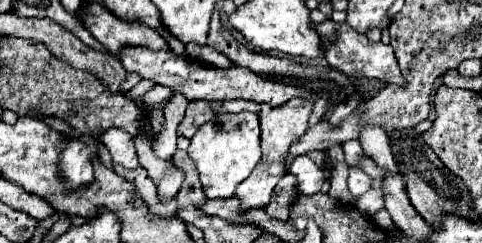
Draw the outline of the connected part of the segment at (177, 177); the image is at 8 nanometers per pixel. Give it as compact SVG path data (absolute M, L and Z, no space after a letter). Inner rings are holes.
M178 167L168 169L168 171L162 175L160 183L156 185L160 203L164 203L164 205L166 205L166 203L170 203L170 201L178 195L182 181L184 181L184 171L182 171L182 169L178 169Z

